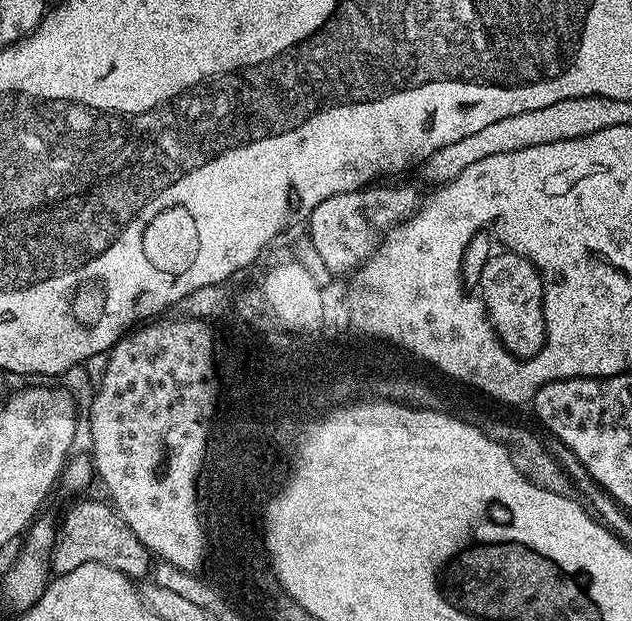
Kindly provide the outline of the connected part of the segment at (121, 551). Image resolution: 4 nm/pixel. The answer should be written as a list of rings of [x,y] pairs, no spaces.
[[[84,500],[66,516],[66,521],[58,528],[58,541],[54,543],[52,568],[61,574],[84,566],[84,562],[96,562],[112,566],[131,579],[149,577],[152,572],[152,553],[132,534],[128,522],[116,511],[113,504],[103,500]]]

